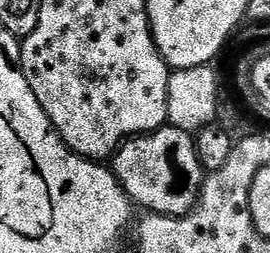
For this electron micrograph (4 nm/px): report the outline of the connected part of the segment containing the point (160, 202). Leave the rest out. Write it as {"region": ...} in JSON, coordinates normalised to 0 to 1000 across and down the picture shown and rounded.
{"region":[[[604,498],[537,538],[489,538],[459,557],[415,621],[415,676],[485,806],[515,826],[544,822],[533,826],[544,842],[604,858],[689,854],[730,798],[756,708],[748,644],[741,625],[726,625],[719,538],[693,510],[656,498]]]}

